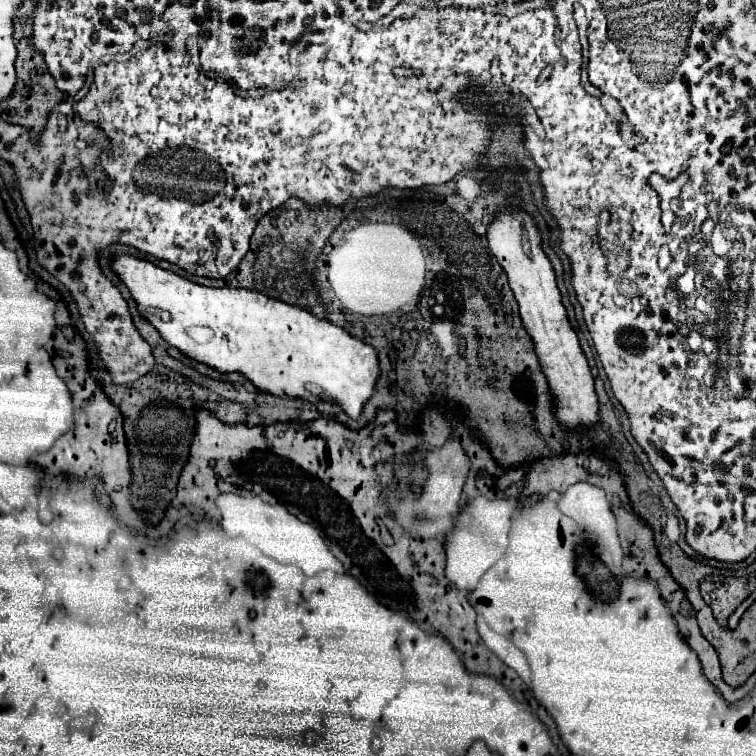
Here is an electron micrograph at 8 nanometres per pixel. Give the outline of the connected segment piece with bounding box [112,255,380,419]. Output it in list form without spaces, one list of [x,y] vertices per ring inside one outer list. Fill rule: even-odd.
[[[116,255],[112,259],[112,269],[122,277],[132,297],[138,303],[140,313],[160,331],[160,335],[174,347],[178,347],[188,357],[206,363],[220,373],[242,373],[258,389],[268,391],[278,397],[300,397],[310,401],[334,401],[338,403],[352,419],[358,419],[362,405],[370,399],[376,377],[378,377],[378,359],[376,351],[362,343],[358,337],[352,337],[342,327],[336,327],[324,319],[314,317],[306,309],[296,305],[272,299],[258,291],[250,289],[232,289],[232,287],[206,287],[192,283],[172,271],[164,271],[158,265],[132,257]]]

